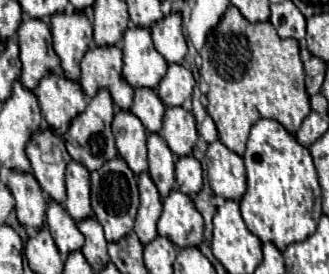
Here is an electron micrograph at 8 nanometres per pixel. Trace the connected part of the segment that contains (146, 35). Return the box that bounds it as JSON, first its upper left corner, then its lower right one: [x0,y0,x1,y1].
[122,27,168,89]

